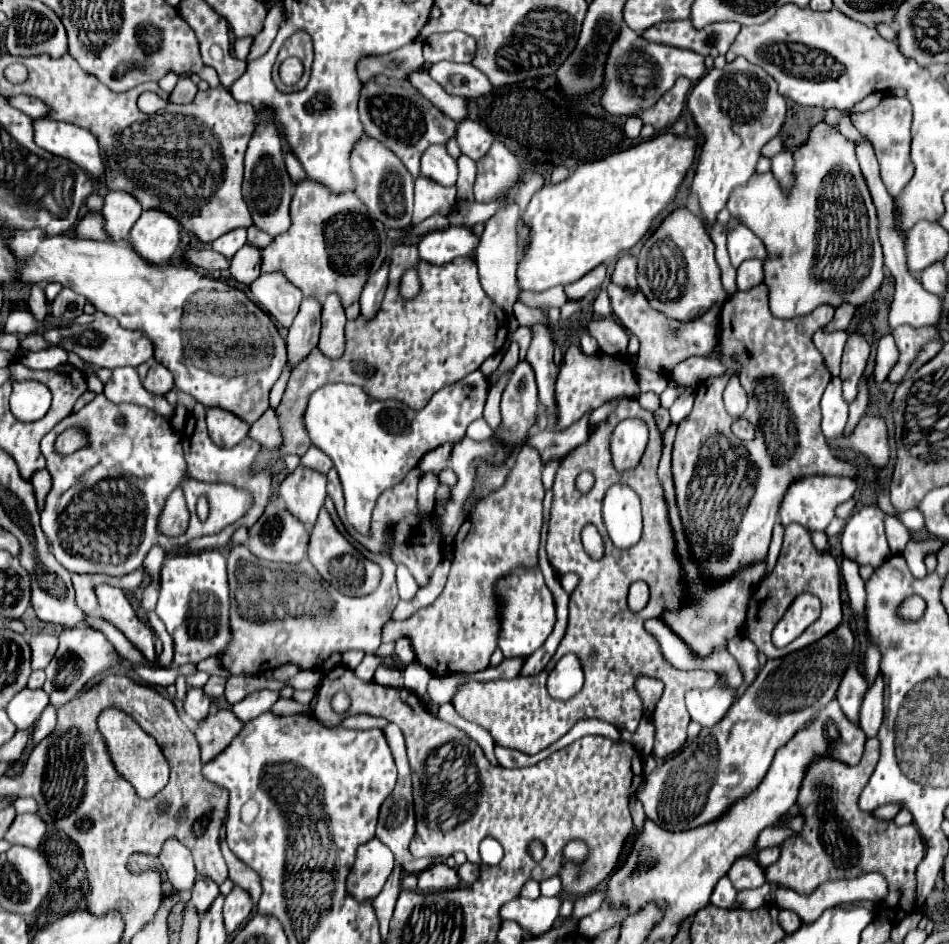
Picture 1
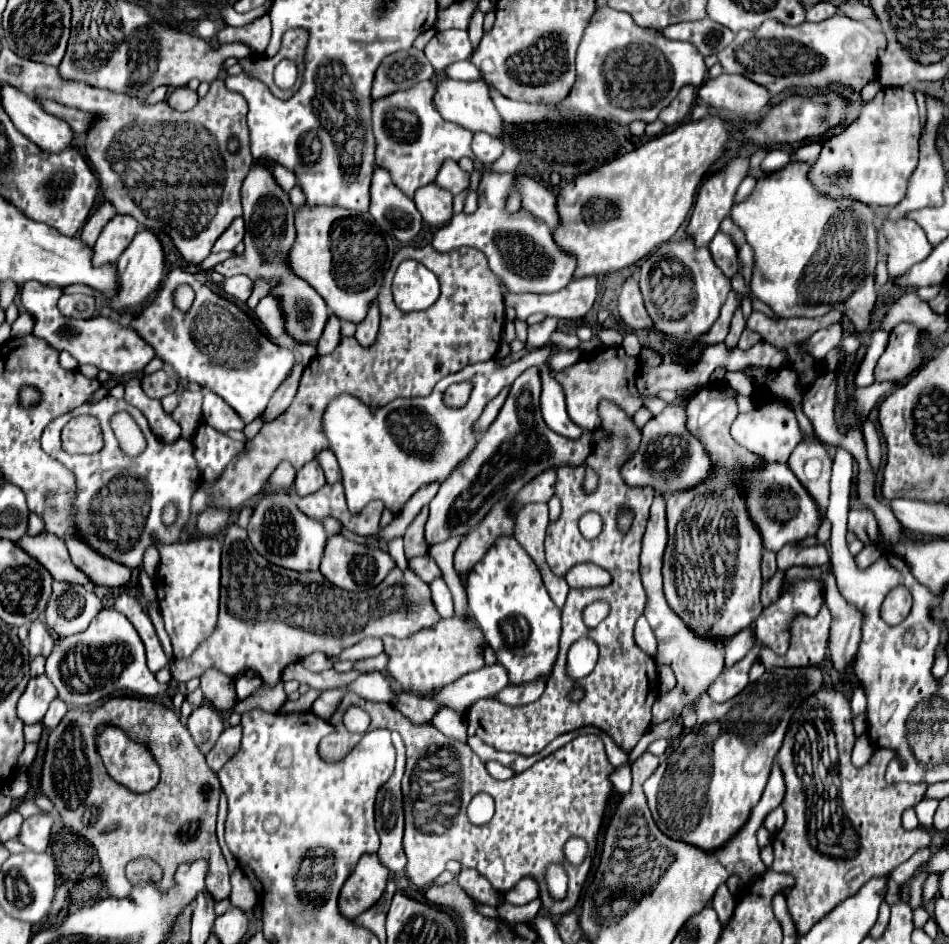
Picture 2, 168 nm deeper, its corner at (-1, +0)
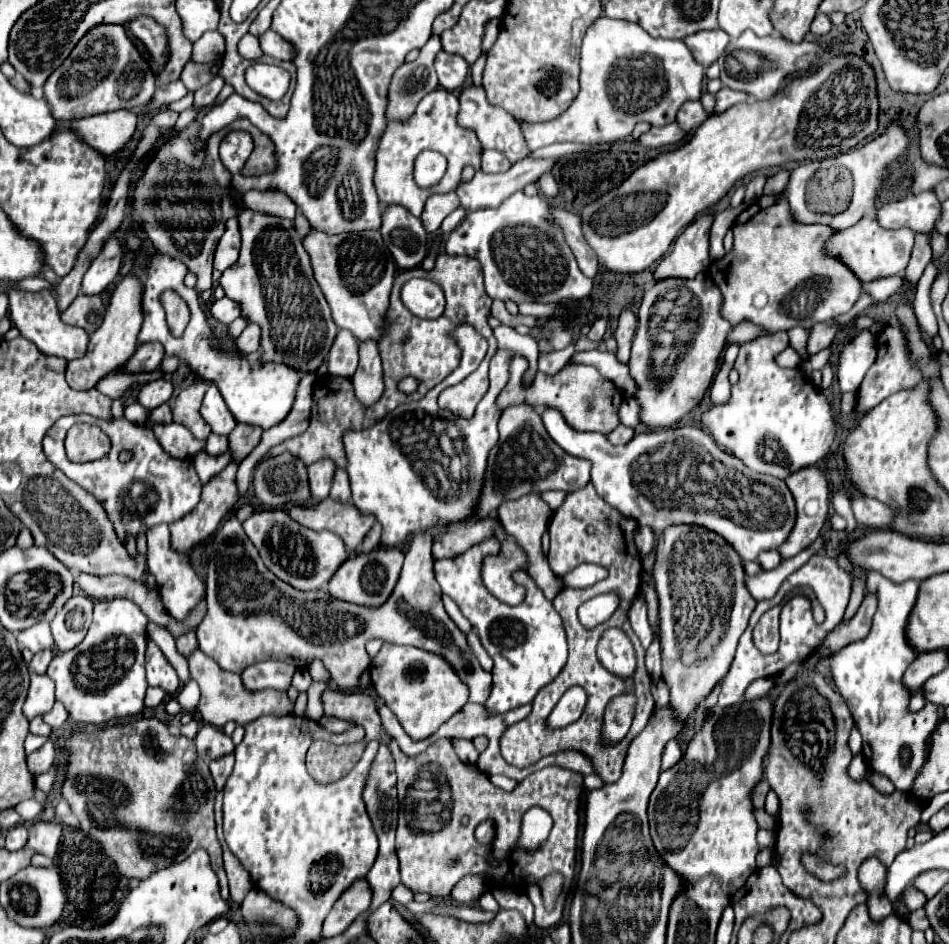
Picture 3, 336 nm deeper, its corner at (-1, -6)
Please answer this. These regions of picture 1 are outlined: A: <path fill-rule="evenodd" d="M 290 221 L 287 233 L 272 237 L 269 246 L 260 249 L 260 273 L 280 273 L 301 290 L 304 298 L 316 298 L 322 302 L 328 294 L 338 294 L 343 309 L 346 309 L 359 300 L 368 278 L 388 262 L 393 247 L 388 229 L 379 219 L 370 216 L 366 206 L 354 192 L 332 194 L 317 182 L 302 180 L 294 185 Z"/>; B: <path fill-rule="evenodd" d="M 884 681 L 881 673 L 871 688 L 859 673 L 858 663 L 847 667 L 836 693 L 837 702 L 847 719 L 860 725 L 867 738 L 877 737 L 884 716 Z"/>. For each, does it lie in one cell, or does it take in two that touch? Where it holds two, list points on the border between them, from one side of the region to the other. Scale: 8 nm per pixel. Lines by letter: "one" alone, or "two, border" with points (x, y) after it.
A: one
B: two, border (868, 688), (863, 694), (860, 704), (858, 723)

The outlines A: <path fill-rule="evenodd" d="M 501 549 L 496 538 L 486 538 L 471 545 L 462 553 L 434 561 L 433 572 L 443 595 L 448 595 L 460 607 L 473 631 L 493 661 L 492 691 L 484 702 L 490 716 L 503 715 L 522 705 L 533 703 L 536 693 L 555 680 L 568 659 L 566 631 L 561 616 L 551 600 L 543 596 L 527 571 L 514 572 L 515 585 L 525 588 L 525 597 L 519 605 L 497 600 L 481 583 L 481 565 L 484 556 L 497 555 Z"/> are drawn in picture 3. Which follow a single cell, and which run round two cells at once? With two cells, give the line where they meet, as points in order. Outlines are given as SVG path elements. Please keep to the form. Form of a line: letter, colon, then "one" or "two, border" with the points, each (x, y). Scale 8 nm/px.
A: one

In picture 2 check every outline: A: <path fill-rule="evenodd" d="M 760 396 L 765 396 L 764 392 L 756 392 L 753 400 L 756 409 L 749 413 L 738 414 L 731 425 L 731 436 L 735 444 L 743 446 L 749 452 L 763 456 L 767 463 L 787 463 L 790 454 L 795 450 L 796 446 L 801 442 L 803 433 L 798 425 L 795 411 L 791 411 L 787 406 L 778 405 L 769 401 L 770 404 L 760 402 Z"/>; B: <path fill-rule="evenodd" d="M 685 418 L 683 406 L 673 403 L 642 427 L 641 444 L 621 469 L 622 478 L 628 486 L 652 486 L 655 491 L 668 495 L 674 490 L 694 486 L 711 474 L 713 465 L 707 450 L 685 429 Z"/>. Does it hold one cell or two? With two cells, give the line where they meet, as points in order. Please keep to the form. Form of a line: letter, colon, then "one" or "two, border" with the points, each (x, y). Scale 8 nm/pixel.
A: one
B: one

